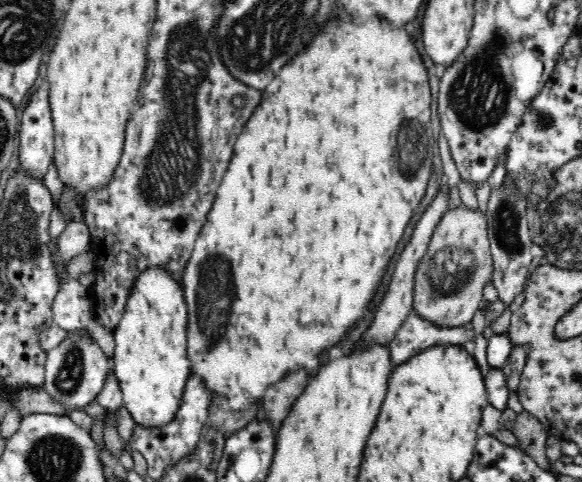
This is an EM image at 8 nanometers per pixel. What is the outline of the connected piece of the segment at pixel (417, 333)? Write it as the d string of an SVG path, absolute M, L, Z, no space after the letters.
M410 312L389 341L392 370L395 365L401 364L431 345L449 343L465 346L468 343L474 344L474 339L476 339L476 330L471 323L454 327L440 326L416 312Z

